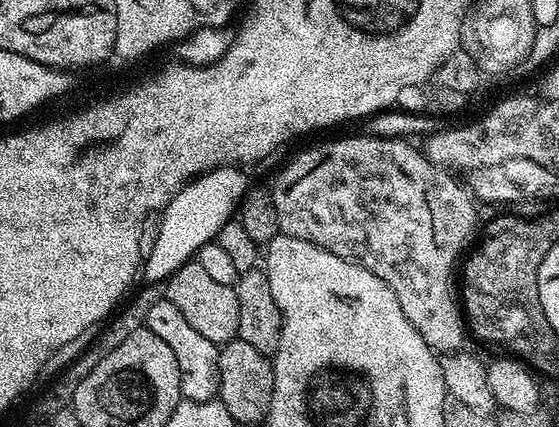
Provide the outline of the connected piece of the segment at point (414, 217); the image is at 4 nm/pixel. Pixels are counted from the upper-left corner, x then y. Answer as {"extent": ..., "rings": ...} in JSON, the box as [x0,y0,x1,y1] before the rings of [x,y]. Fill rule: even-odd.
{"extent":[270,134,476,354],"rings":[[[364,134],[364,136],[344,136],[341,140],[332,140],[329,144],[320,144],[317,148],[308,148],[300,152],[280,173],[276,181],[270,184],[270,191],[274,198],[274,210],[278,210],[278,226],[281,233],[286,236],[293,236],[302,242],[310,242],[330,254],[334,254],[343,260],[349,260],[360,264],[370,274],[382,278],[386,286],[394,290],[394,298],[398,298],[398,306],[402,306],[402,314],[405,320],[410,322],[414,330],[418,330],[420,339],[426,346],[437,354],[459,353],[465,346],[464,332],[466,336],[466,317],[462,311],[461,301],[458,299],[458,280],[452,277],[452,271],[457,271],[458,261],[461,259],[460,251],[476,224],[476,208],[469,189],[464,188],[455,180],[451,171],[445,170],[440,165],[430,162],[419,147],[415,148],[412,142],[407,139],[388,139],[386,137]]]}

